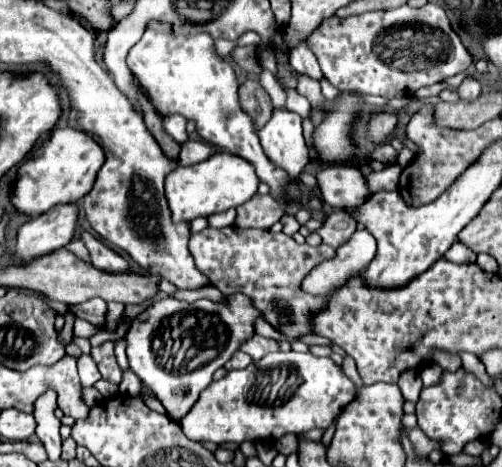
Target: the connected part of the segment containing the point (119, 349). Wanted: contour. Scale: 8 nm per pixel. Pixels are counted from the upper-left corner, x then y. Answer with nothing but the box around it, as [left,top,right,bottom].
[114,339,130,370]

